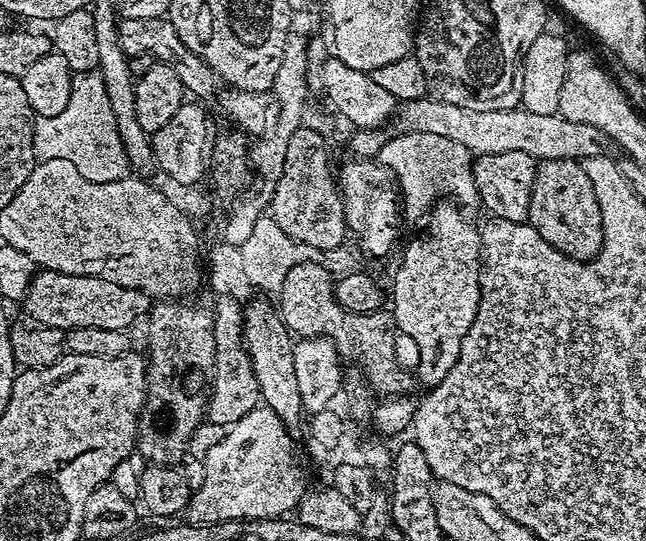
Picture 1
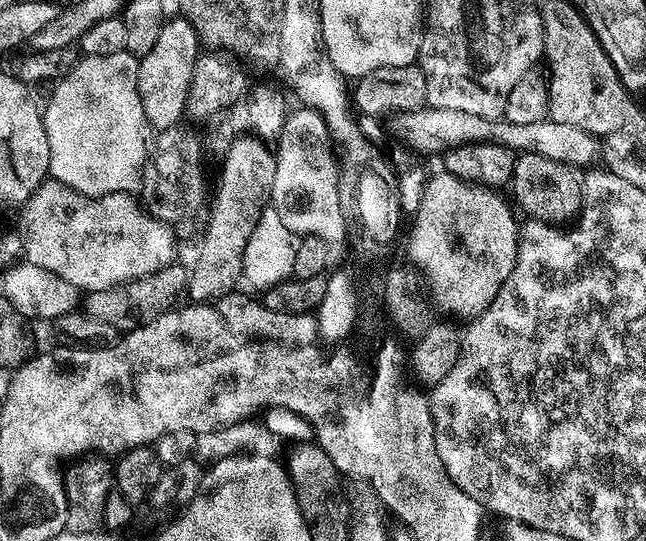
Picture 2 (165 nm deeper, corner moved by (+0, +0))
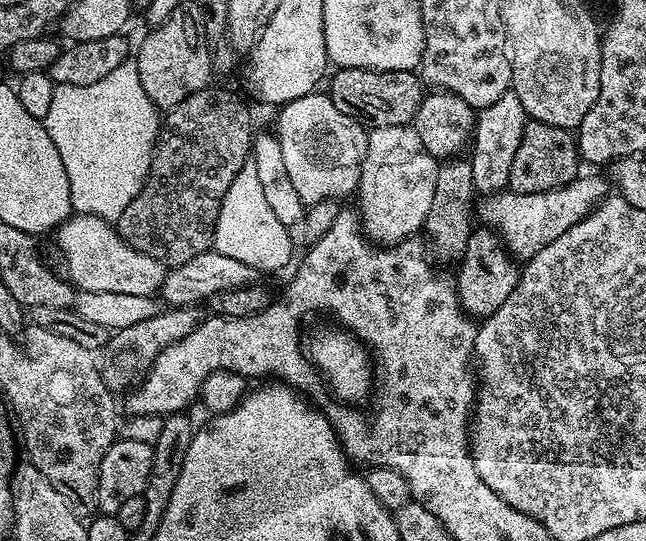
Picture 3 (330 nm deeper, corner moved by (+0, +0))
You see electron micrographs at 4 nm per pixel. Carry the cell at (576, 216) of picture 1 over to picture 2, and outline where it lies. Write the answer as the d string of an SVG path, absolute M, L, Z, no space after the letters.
M521 152L516 157L510 189L516 195L525 217L542 224L564 226L567 220L575 221L584 207L584 177L581 169L566 162L554 162L542 154Z

